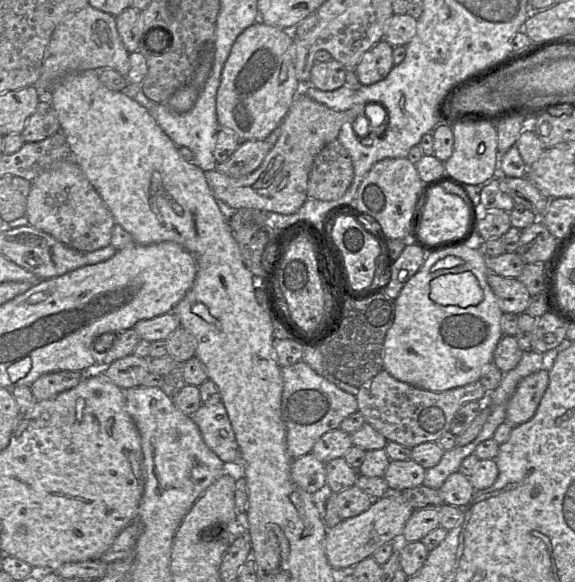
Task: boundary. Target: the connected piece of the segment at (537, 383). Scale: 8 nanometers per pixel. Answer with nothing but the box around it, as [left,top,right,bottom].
[505,367,549,426]

